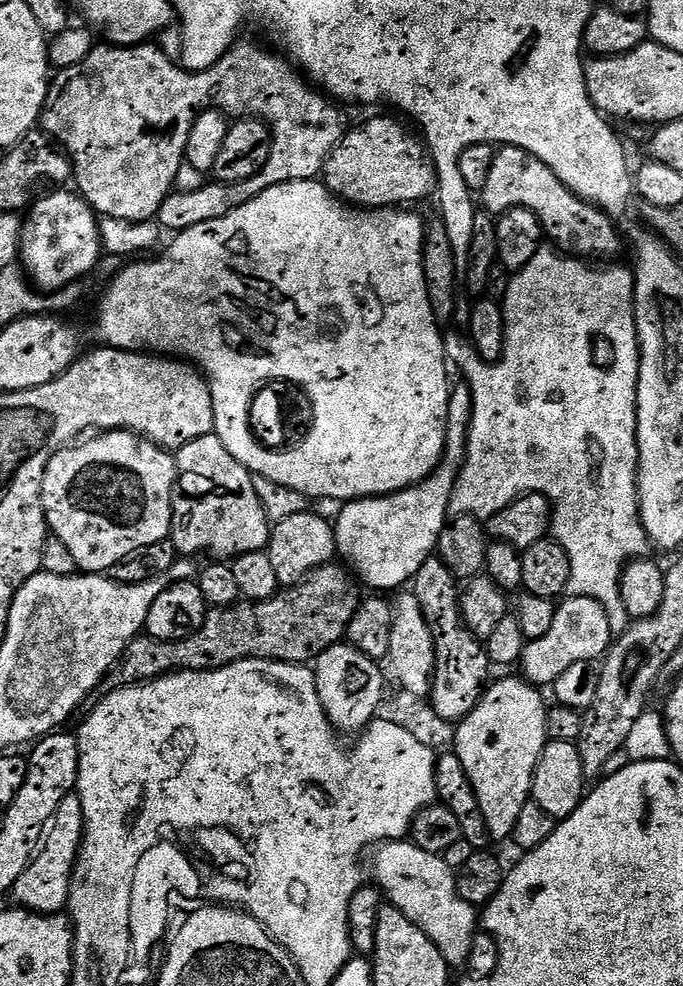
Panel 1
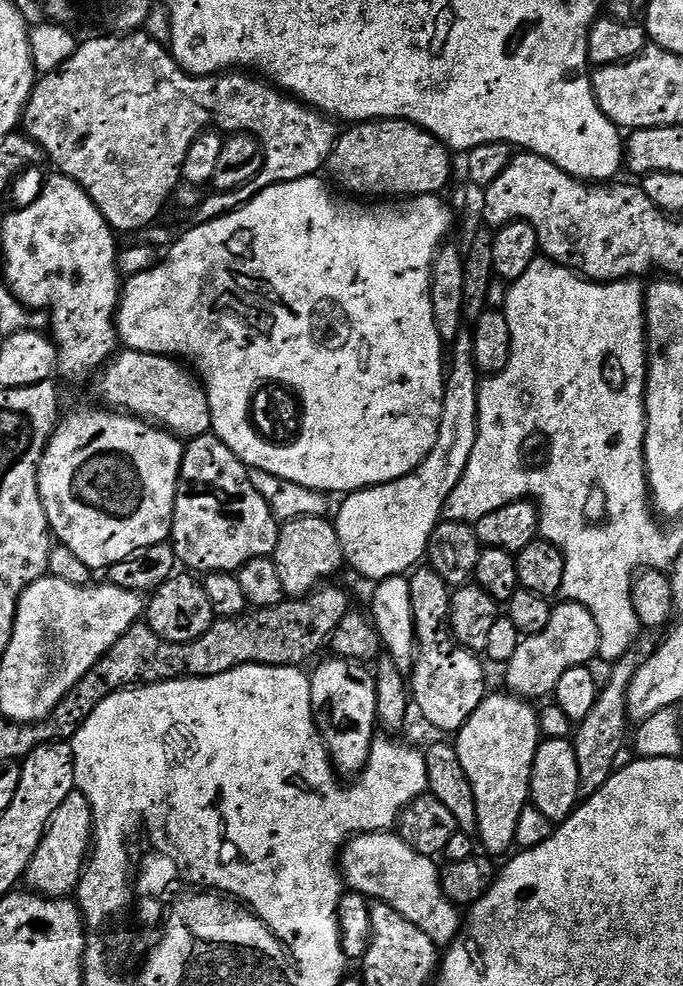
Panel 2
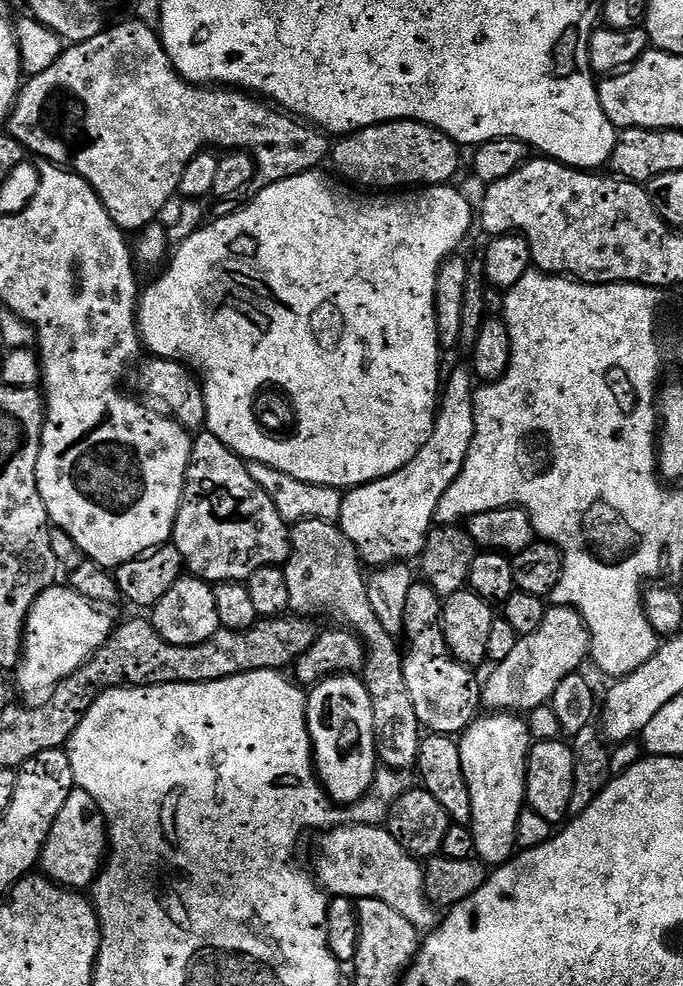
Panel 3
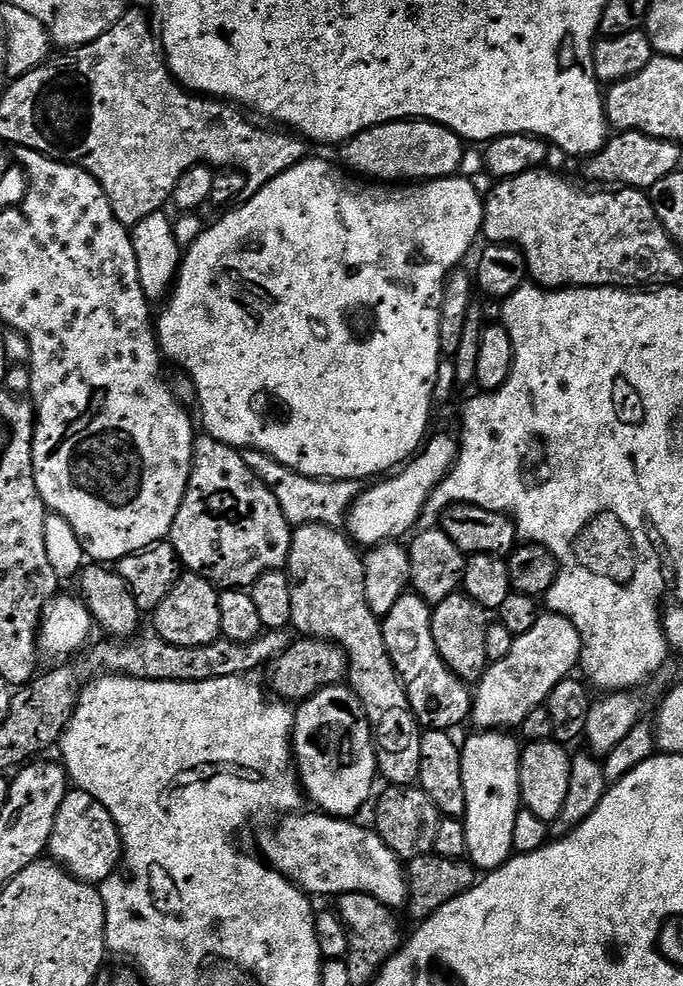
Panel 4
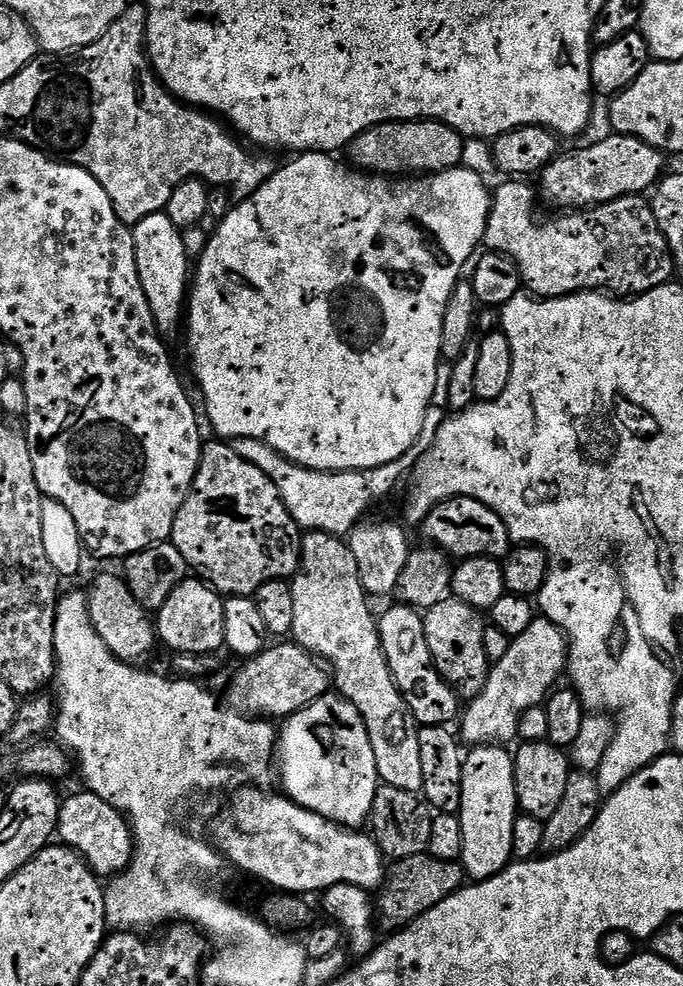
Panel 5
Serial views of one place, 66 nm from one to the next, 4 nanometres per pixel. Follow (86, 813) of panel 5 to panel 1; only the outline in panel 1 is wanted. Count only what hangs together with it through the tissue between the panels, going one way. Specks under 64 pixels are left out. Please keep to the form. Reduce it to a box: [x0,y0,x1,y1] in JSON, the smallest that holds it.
[10,794,84,914]

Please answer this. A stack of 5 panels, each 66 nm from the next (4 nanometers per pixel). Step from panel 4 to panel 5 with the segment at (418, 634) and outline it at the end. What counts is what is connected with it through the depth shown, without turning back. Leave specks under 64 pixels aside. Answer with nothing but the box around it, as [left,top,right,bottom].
[378,603,461,728]

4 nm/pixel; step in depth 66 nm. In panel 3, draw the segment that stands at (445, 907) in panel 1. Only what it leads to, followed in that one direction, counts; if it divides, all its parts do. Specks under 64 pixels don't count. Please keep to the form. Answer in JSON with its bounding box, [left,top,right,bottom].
[315,822,438,930]

